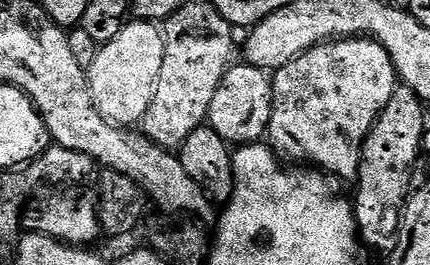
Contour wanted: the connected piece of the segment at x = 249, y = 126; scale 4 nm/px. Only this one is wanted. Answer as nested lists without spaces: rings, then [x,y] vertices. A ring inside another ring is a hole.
[[[247,63],[236,64],[229,64],[222,83],[218,83],[218,91],[214,91],[214,100],[210,102],[206,125],[216,131],[229,146],[255,145],[268,132],[272,114],[272,79],[263,69]]]

